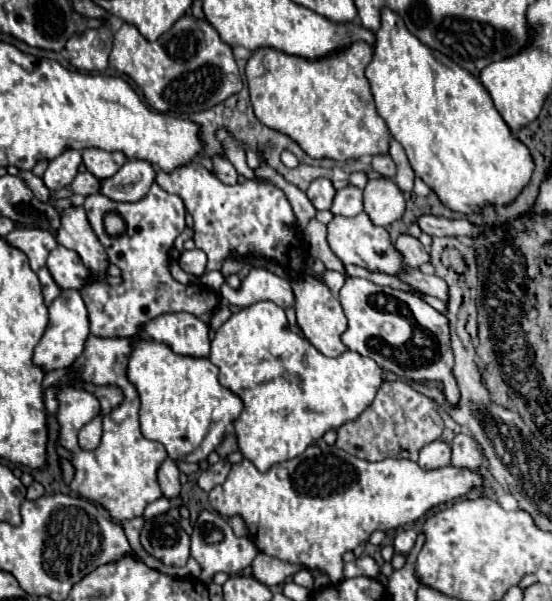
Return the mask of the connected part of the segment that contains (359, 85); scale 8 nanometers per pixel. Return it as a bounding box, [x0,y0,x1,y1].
[245,41,391,161]

